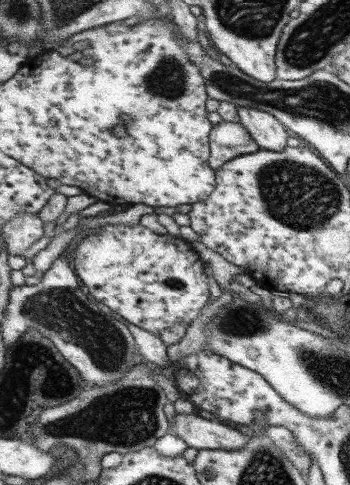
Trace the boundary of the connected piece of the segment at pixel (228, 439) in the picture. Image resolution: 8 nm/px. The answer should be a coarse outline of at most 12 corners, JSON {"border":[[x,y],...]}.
{"border":[[176,414],[175,434],[198,451],[239,450],[249,436],[216,420]]}

